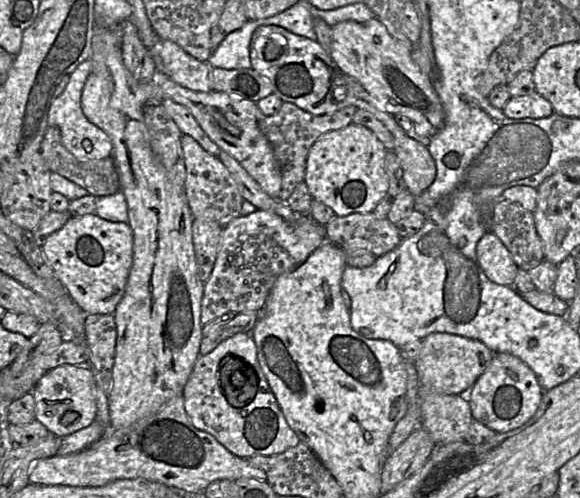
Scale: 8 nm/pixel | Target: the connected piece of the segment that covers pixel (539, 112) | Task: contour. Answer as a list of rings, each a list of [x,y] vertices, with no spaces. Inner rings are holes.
[[[537,92],[511,97],[501,111],[511,119],[540,119],[549,117],[555,112],[551,103]]]

